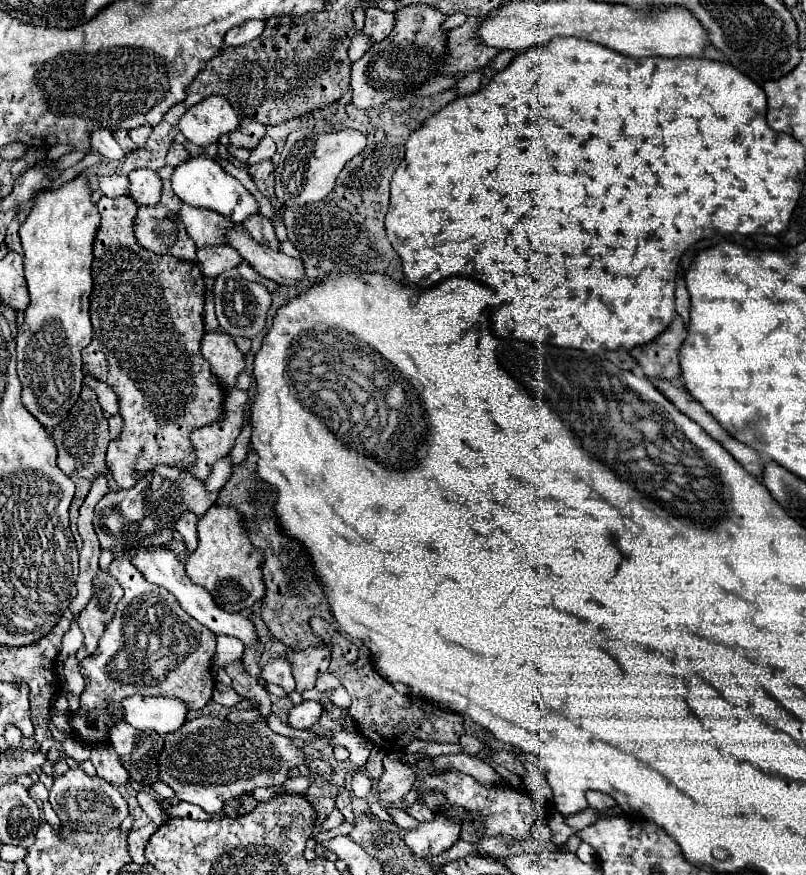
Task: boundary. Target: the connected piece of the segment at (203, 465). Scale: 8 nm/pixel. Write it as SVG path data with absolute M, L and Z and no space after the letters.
M237 388L227 390L225 398L223 398L223 418L213 422L213 424L201 426L191 434L191 446L193 446L193 452L195 452L197 458L191 462L191 466L177 466L177 468L181 468L183 472L191 472L191 474L195 474L195 478L205 482L209 478L209 474L211 474L213 464L219 458L227 456L229 450L233 448L233 444L235 444L235 440L237 440L237 436L239 436L239 432L243 428L243 420L245 420L245 414L247 414L247 404L249 404L247 392L237 390Z

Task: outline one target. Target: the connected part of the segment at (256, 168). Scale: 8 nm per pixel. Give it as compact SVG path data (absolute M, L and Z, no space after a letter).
M263 160L263 162L257 162L257 164L249 166L247 170L249 170L249 176L251 176L253 180L265 180L265 178L271 174L271 168L273 168L271 160Z

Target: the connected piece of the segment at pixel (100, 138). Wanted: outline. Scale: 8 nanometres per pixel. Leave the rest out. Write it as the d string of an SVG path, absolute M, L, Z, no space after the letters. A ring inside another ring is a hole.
M95 130L91 134L91 146L95 152L99 152L101 156L105 156L109 160L121 160L125 156L123 148L111 136L111 130Z

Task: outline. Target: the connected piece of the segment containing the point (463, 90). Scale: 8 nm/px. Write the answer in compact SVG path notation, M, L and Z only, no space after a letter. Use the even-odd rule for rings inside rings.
M471 72L471 74L465 74L457 84L455 84L455 92L457 96L467 96L467 94L473 94L477 92L481 86L481 72Z

